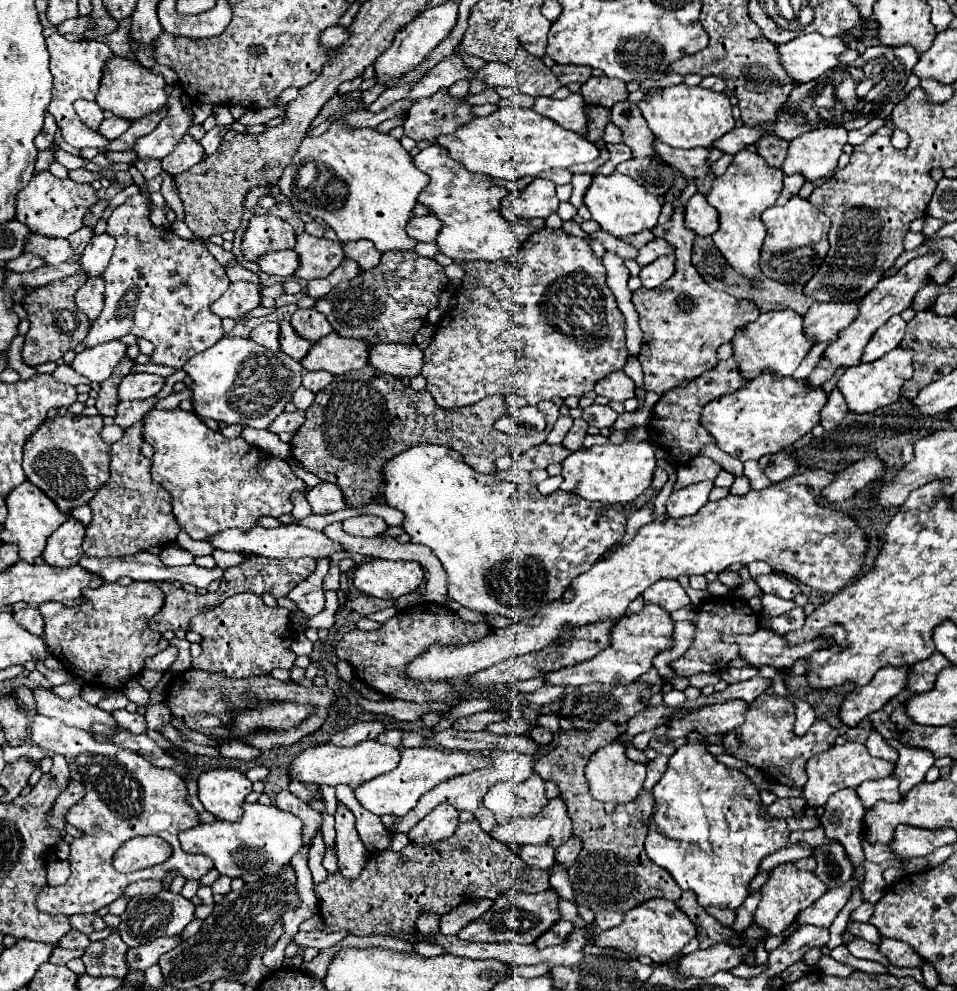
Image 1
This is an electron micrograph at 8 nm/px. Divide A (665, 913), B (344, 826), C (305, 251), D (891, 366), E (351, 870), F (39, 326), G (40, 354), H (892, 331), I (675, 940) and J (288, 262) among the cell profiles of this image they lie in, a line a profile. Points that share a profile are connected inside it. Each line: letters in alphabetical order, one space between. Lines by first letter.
A I
B E
C
D
F G
H
J

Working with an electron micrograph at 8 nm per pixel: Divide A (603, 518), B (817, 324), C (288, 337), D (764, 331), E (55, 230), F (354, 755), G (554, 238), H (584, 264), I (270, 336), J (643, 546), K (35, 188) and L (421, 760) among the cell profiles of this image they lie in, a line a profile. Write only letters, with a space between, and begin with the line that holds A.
A
B
C
D
E K
F
G H
I
J
L

